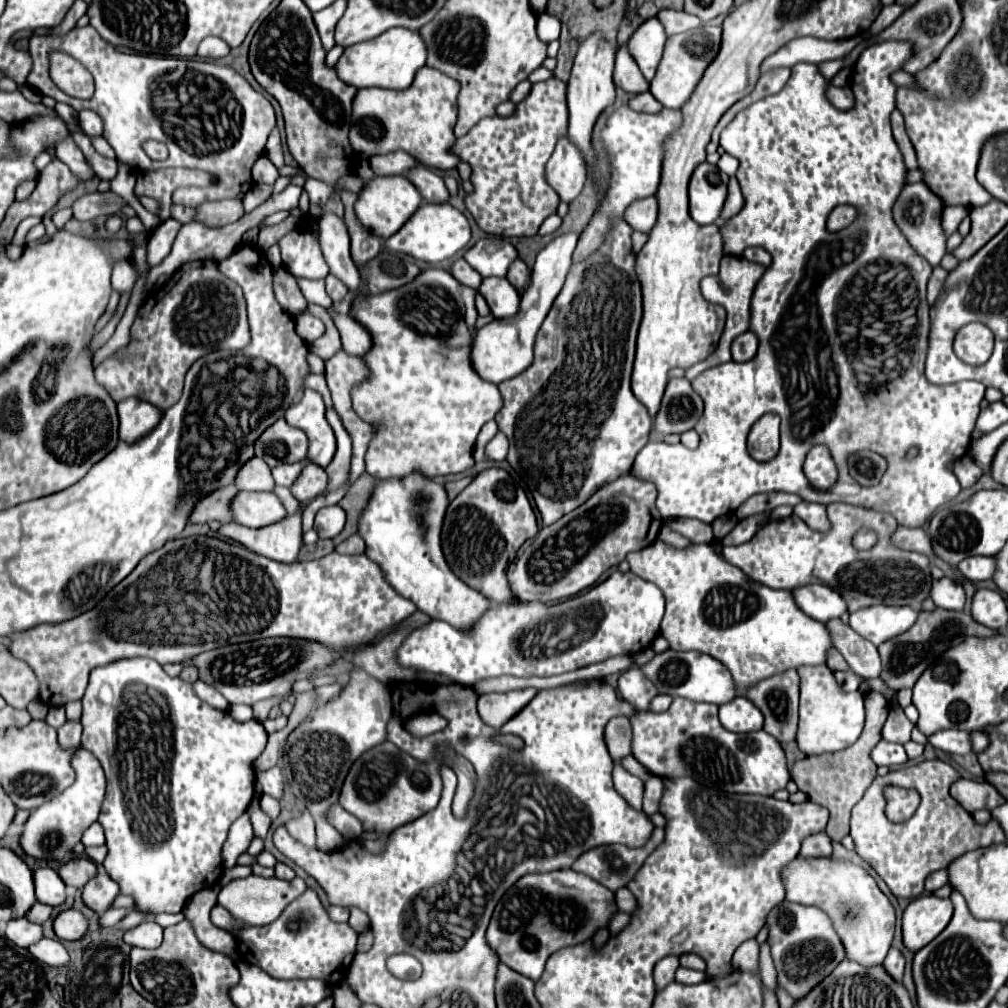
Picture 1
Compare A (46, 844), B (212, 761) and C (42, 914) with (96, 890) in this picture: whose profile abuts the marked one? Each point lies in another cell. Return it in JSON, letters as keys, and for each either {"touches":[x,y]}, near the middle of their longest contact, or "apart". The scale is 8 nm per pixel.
{"A":"apart","B":{"touches":[111,878]},"C":"apart"}

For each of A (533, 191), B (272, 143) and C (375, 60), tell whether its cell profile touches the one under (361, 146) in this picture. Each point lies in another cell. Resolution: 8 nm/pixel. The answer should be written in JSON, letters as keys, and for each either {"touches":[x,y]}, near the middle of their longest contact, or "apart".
{"A":{"touches":[455,152]},"B":"apart","C":{"touches":[394,88]}}

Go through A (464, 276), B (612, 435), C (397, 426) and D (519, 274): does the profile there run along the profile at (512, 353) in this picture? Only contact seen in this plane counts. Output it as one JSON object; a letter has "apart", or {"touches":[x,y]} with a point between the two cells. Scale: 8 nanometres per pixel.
{"A":"apart","B":{"touches":[537,332]},"C":{"touches":[473,365]},"D":{"touches":[529,283]}}

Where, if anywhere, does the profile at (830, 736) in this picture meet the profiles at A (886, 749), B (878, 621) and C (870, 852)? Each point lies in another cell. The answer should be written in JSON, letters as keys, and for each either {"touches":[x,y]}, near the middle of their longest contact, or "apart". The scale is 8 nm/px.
{"A":"apart","B":"apart","C":"apart"}

